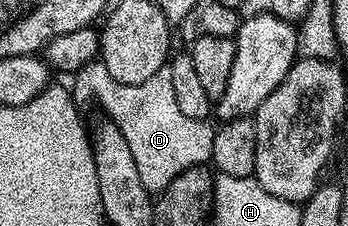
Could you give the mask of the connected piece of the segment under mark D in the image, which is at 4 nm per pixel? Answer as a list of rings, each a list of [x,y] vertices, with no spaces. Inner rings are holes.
[[[94,60],[78,70],[73,81],[71,93],[74,101],[82,105],[98,103],[106,113],[105,116],[123,134],[131,148],[139,178],[151,194],[161,193],[175,176],[182,174],[187,168],[206,165],[212,161],[216,129],[206,119],[192,120],[180,111],[168,65],[155,72],[143,84],[131,86],[116,81],[103,63]]]

